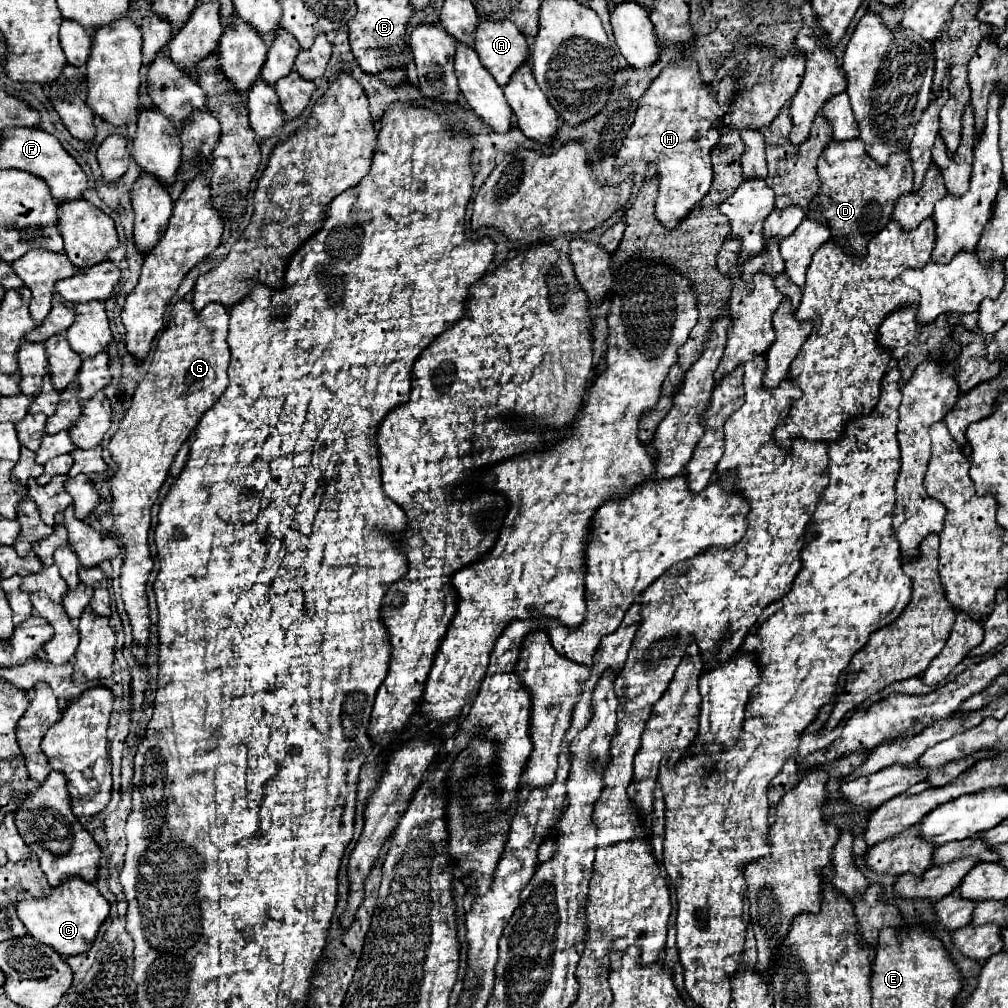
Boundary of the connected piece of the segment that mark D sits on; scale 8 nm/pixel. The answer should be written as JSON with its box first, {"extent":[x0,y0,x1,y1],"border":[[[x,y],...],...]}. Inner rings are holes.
{"extent":[807,139,913,255],"border":[[[831,139],[817,161],[817,171],[821,187],[813,203],[809,203],[807,215],[827,223],[833,239],[837,239],[849,255],[865,255],[867,241],[891,221],[897,197],[913,191],[913,165],[909,153],[905,149],[895,151],[891,153],[887,165],[877,165],[865,153],[861,139]]]}

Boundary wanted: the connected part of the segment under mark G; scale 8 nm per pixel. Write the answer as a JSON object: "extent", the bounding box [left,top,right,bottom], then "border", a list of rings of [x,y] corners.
{"extent":[99,299,229,663],"border":[[[179,299],[171,307],[169,325],[159,337],[153,363],[135,389],[131,407],[109,441],[111,459],[119,465],[119,471],[109,481],[113,495],[111,509],[107,515],[99,517],[99,521],[105,531],[111,531],[119,539],[125,551],[121,567],[121,597],[133,627],[133,655],[139,663],[145,661],[145,645],[151,625],[145,597],[145,583],[153,569],[153,559],[147,545],[151,505],[157,499],[159,487],[163,485],[181,443],[189,439],[195,423],[209,407],[217,403],[227,387],[227,323],[229,307],[209,303],[197,311],[193,303]]]}

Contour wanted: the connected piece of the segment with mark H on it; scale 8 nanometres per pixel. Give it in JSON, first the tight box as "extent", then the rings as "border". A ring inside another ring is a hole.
{"extent":[617,57,735,229],"border":[[[681,57],[667,63],[639,99],[635,121],[623,139],[623,147],[617,151],[617,167],[623,167],[633,159],[657,165],[655,173],[661,179],[655,215],[669,229],[673,229],[675,223],[681,221],[709,191],[713,179],[711,149],[721,135],[721,115],[725,115],[725,107],[729,107],[735,87],[735,75],[723,77],[719,85],[705,83],[697,61]]]}

